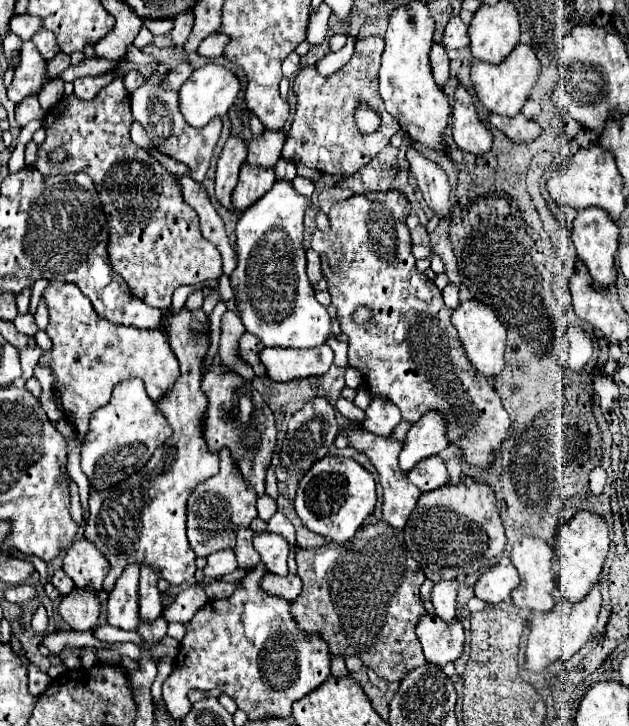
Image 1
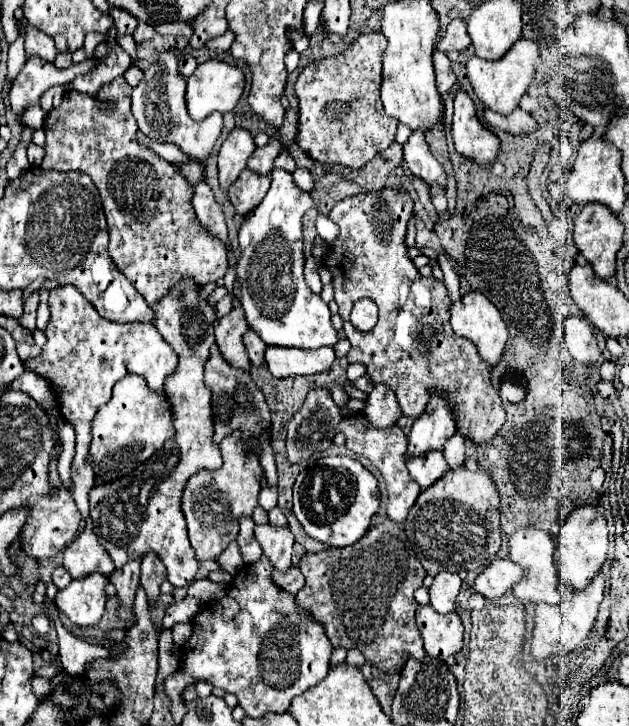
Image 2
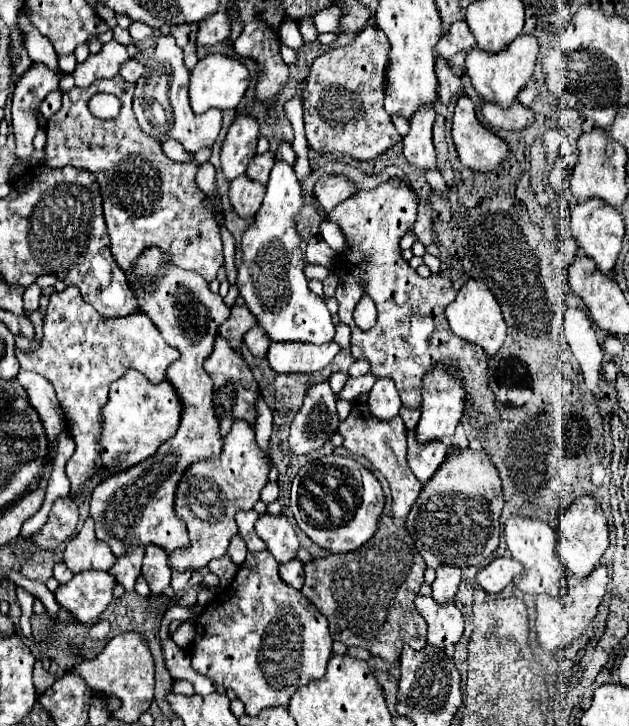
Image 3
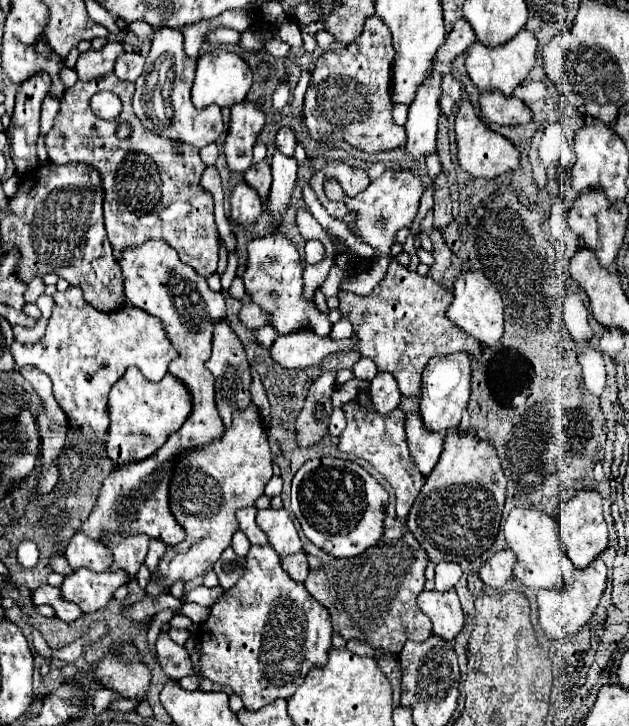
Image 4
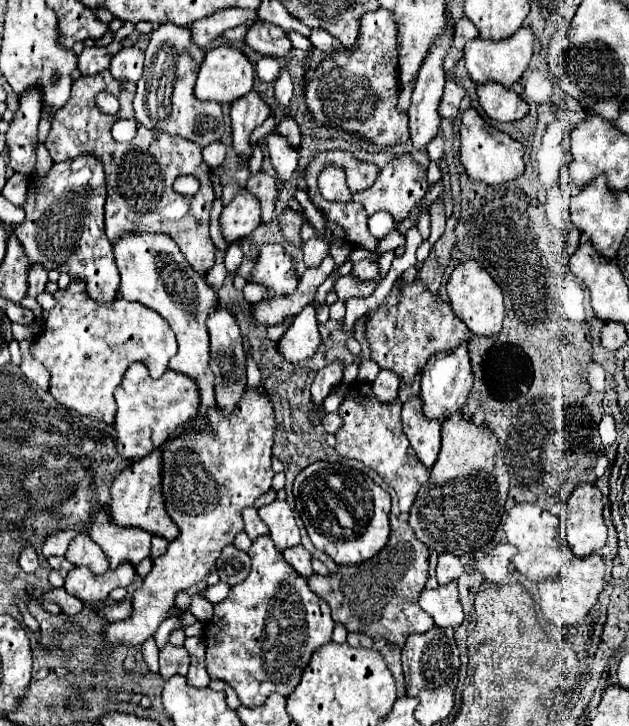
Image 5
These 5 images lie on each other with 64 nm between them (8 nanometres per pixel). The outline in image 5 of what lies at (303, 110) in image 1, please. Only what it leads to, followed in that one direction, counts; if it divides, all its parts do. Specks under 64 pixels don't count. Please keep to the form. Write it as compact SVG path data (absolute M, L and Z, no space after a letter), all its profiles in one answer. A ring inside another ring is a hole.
M376 10L362 16L360 34L352 48L332 50L314 70L306 86L306 108L316 126L340 128L380 148L408 140L408 116L396 110L398 88L396 24L392 12Z

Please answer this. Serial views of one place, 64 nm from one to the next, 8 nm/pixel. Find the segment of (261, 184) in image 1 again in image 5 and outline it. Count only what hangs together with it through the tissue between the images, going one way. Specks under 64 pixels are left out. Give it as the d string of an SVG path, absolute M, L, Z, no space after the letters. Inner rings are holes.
M240 190L234 200L222 210L220 226L228 244L248 236L260 224L260 202L248 194L248 190Z

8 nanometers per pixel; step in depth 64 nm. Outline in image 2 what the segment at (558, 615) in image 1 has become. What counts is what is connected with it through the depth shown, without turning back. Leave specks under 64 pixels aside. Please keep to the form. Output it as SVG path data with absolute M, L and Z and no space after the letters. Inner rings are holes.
M598 574L584 590L566 590L564 586L560 586L558 592L560 592L558 604L536 606L536 618L534 618L536 626L532 634L532 646L530 646L530 654L534 660L546 660L550 656L570 654L580 646L582 640L590 636L590 630L598 616L598 606L604 596L604 576Z

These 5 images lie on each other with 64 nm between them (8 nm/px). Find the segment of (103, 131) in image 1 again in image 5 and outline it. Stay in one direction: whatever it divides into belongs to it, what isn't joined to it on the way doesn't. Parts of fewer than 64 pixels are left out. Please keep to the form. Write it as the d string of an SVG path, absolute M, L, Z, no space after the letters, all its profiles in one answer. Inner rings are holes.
M108 70L96 76L82 76L72 84L72 96L68 104L64 104L64 122L62 122L62 108L56 112L52 130L46 138L46 148L54 162L72 160L80 154L92 154L98 158L106 172L106 186L108 196L104 204L106 212L106 236L114 244L120 236L128 232L150 232L150 234L168 234L184 254L186 262L200 274L210 272L214 266L216 246L210 238L210 210L214 202L212 182L210 182L210 168L202 160L202 148L172 134L160 134L154 130L144 128L138 124L138 132L134 140L126 144L118 144L110 128L120 118L134 116L132 98L136 92L134 82L120 82ZM98 92L110 92L120 100L120 112L116 116L102 114L96 104L94 96ZM178 176L194 176L200 182L200 190L192 196L184 196L174 192L172 184Z

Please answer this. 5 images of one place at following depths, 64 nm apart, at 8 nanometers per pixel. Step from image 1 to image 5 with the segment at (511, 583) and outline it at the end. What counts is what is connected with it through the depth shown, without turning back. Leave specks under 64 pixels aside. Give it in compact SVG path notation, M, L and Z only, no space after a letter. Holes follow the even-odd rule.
M498 544L488 556L484 556L476 564L476 568L484 574L484 578L490 584L502 584L508 576L508 564L514 554L516 554L516 548L512 548L510 544Z

